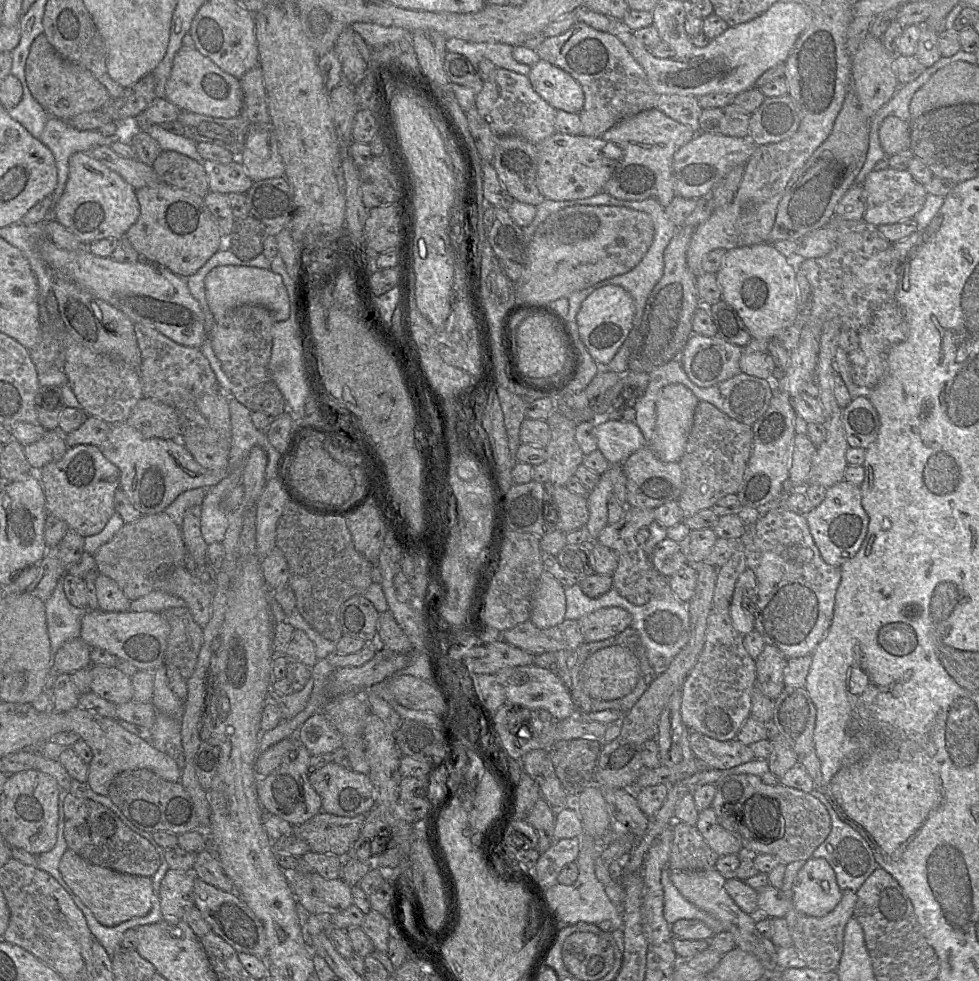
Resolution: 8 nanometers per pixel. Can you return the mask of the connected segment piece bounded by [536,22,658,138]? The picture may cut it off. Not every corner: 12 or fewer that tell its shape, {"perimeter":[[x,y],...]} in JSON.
{"perimeter":[[576,22],[537,47],[581,85],[584,136],[656,107],[614,35]]}

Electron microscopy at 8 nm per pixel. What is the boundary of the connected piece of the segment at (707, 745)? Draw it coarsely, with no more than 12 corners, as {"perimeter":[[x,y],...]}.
{"perimeter":[[695,731],[694,757],[726,770],[755,759],[736,738],[719,741]]}

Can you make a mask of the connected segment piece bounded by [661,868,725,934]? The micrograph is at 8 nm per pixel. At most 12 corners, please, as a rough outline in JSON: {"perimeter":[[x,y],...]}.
{"perimeter":[[661,873],[663,915],[669,924],[696,919],[714,934],[725,931],[722,923],[689,902]]}

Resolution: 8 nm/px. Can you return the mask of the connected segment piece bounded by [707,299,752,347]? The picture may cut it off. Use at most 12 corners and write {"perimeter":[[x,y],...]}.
{"perimeter":[[720,299],[707,306],[717,335],[744,347],[752,336],[737,311]]}

